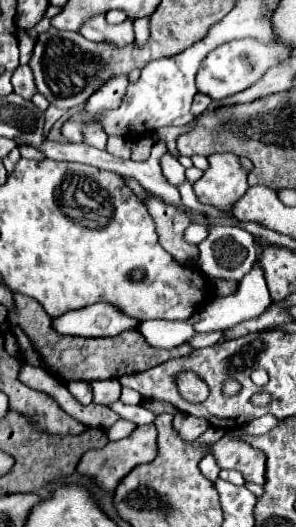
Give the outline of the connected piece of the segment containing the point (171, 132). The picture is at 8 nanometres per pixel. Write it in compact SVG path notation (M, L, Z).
M185 125L185 127L163 127L163 129L157 131L157 137L159 137L159 139L165 139L167 151L176 159L179 157L176 142L177 137L179 137L183 131L187 131L187 129L189 129L189 125Z

